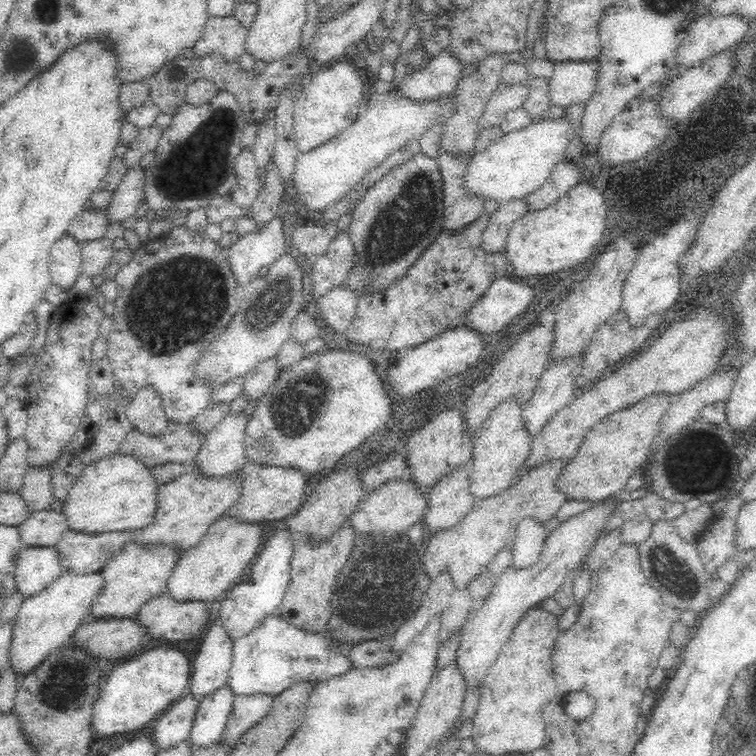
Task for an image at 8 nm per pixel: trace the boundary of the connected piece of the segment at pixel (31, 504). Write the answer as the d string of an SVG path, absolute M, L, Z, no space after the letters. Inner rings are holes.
M28 470L24 482L18 487L18 498L23 500L29 513L46 511L54 501L49 483L52 471Z

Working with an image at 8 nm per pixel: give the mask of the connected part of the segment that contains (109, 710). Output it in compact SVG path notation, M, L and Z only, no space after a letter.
M156 648L156 650L148 650L148 652L139 653L137 658L130 656L132 660L128 662L116 663L111 665L108 670L108 680L102 686L102 692L98 696L98 700L94 702L94 708L91 712L90 731L94 734L94 738L106 738L118 732L141 732L150 728L154 722L154 718L164 714L171 706L174 700L178 700L180 696L185 695L188 691L188 684L190 678L190 666L186 655L174 648L166 650L166 648Z

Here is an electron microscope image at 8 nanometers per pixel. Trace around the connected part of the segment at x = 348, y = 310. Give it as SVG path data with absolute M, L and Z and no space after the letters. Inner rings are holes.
M335 286L315 304L320 322L332 334L345 334L356 314L357 297L342 286Z

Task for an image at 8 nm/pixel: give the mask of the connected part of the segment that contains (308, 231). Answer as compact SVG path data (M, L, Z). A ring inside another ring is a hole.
M298 223L290 234L290 244L298 254L317 257L328 250L331 240L322 226Z

